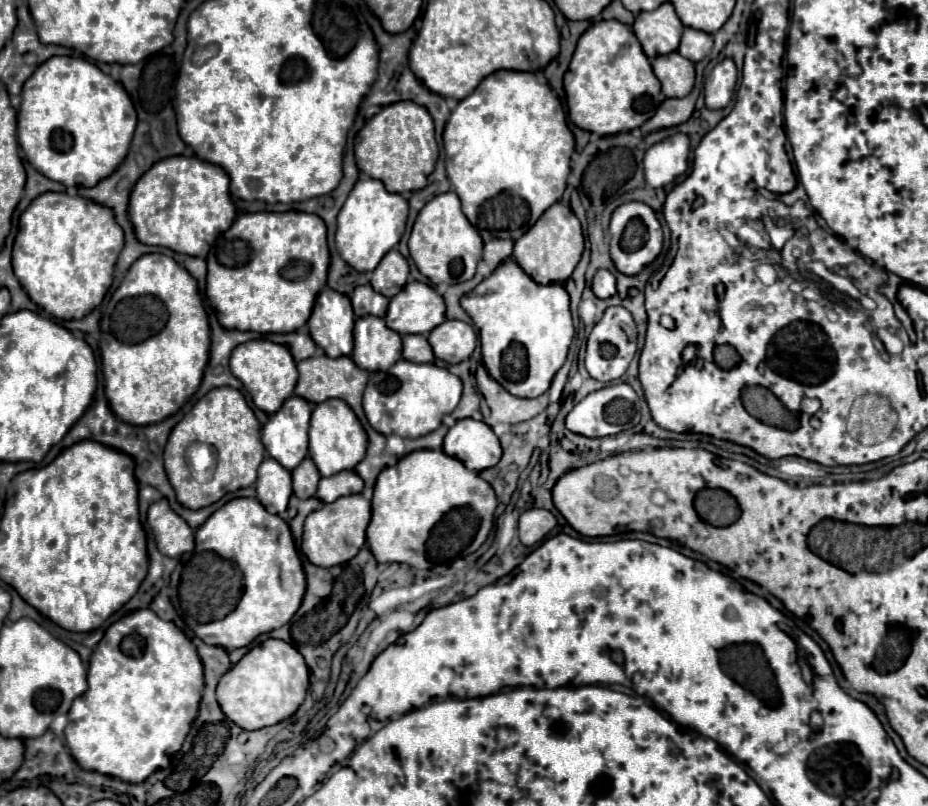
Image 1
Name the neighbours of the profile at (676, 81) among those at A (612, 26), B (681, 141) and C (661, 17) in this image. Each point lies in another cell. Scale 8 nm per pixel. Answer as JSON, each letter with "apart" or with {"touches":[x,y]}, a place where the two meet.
{"A":{"touches":[657,78]},"B":"apart","C":{"touches":[663,54]}}

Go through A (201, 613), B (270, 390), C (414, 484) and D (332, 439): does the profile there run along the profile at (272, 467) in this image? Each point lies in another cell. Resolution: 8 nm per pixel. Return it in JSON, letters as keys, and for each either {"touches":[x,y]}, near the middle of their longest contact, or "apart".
{"A":{"touches":[262,505]},"B":"apart","C":"apart","D":"apart"}

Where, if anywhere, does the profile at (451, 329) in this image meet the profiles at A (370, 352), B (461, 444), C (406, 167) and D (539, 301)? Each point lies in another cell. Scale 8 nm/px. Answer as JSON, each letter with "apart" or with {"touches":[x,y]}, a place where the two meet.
{"A":"apart","B":"apart","C":"apart","D":{"touches":[476,331]}}

